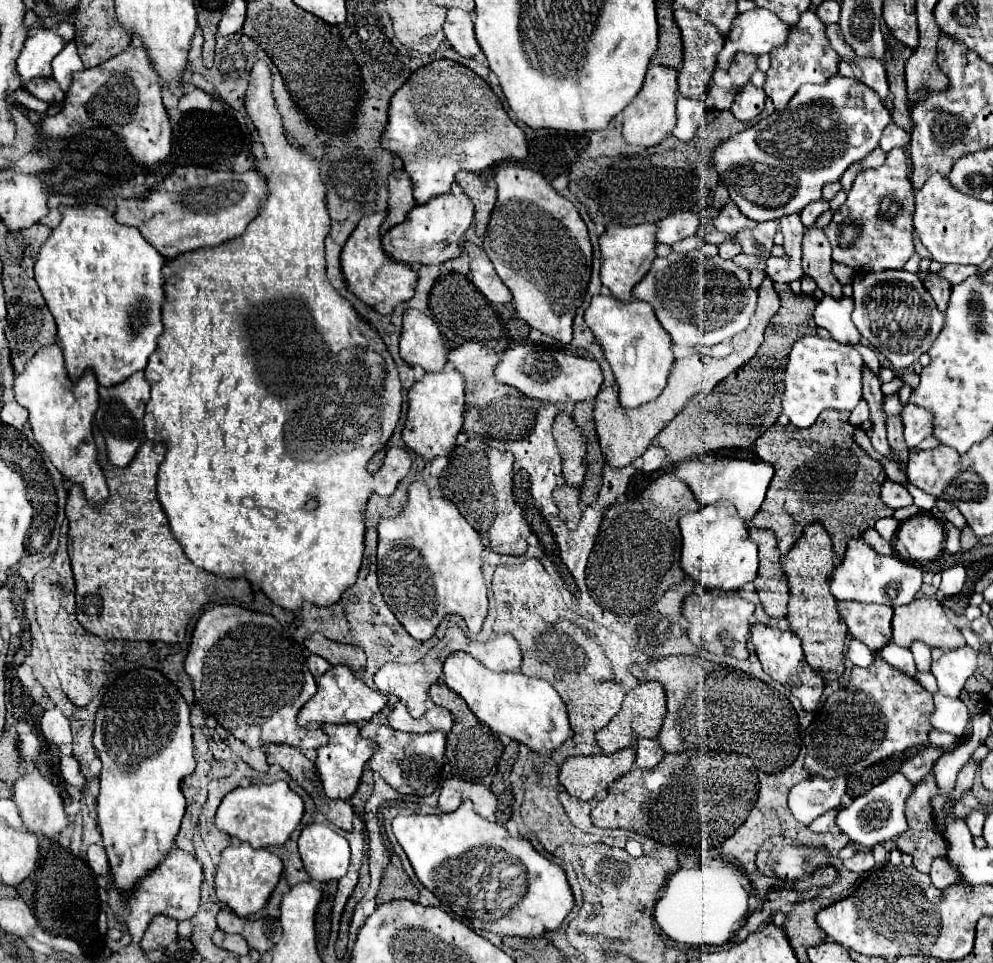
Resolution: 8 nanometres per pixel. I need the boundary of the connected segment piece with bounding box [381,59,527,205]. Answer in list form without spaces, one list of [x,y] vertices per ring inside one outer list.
[[[439,59],[435,63],[429,63],[427,67],[421,67],[393,95],[389,107],[389,123],[381,135],[381,147],[401,157],[403,169],[413,183],[413,197],[417,205],[423,205],[443,193],[449,193],[457,171],[479,173],[497,161],[521,161],[527,157],[525,133],[509,119],[507,111],[503,109],[495,93],[489,89],[489,85],[483,79],[475,77],[475,73],[467,67],[451,63],[447,59]]]

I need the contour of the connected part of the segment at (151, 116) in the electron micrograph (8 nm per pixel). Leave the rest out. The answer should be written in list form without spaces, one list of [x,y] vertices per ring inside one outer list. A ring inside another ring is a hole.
[[[131,41],[129,47],[113,59],[93,69],[77,71],[63,111],[55,117],[45,117],[39,131],[49,139],[71,139],[95,125],[113,125],[111,129],[125,141],[127,151],[143,167],[155,169],[169,157],[171,123],[161,103],[161,81],[141,43]]]

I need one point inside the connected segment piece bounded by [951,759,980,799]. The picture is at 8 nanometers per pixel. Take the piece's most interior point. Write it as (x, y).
(965, 777)

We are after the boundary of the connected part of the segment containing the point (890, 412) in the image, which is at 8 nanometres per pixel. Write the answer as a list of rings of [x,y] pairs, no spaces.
[[[885,395],[885,403],[883,403],[883,411],[887,417],[893,417],[893,415],[901,415],[903,413],[903,405],[899,401],[899,395]]]

